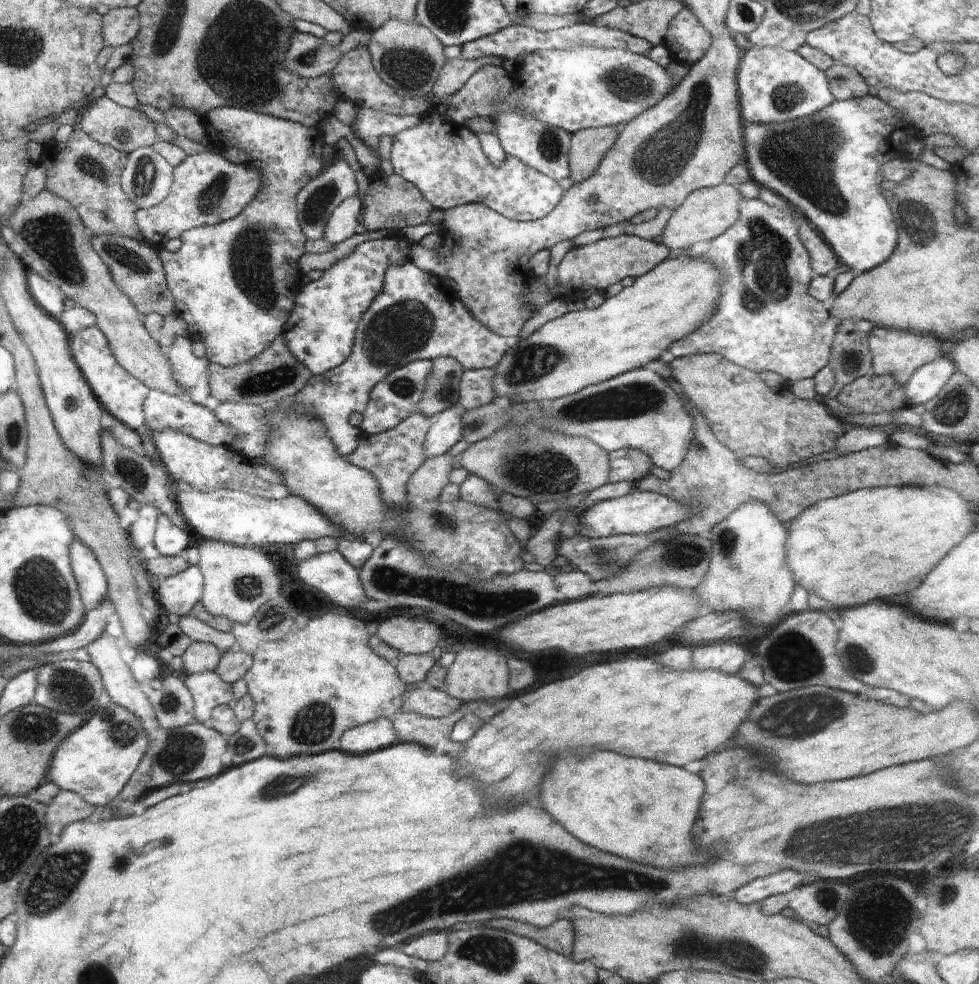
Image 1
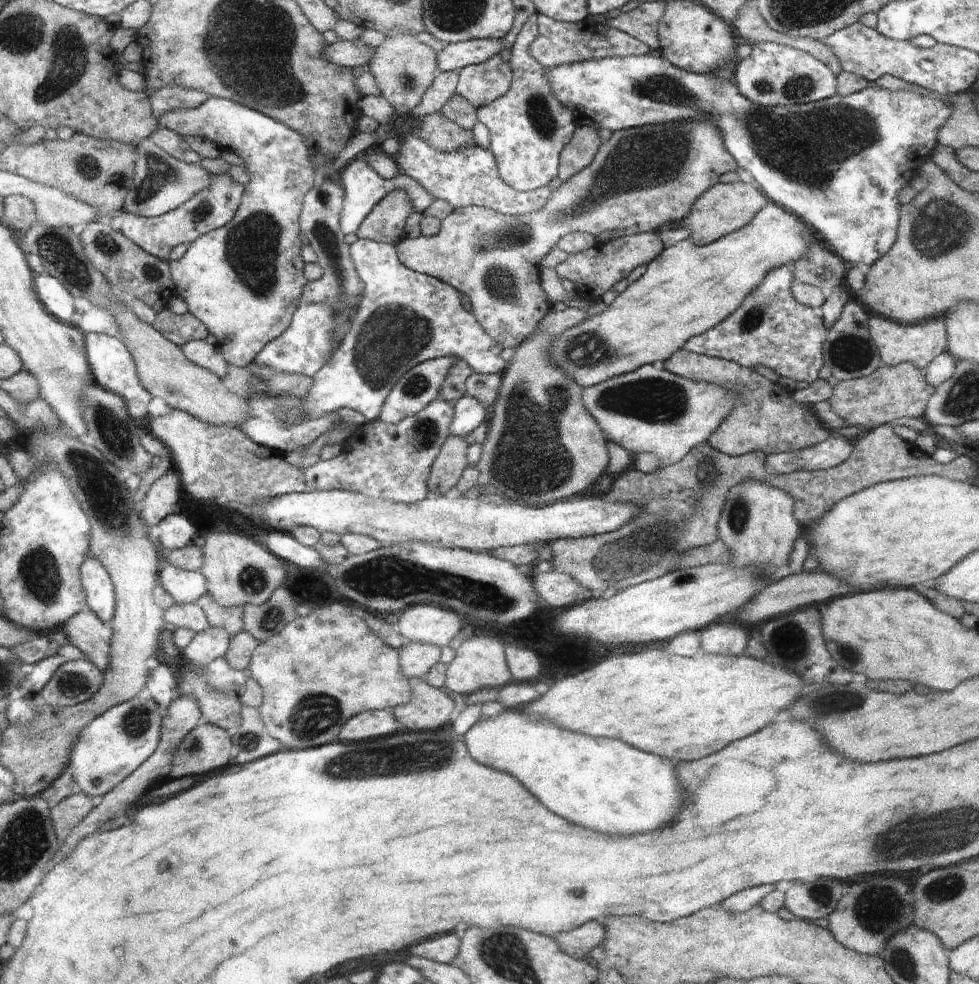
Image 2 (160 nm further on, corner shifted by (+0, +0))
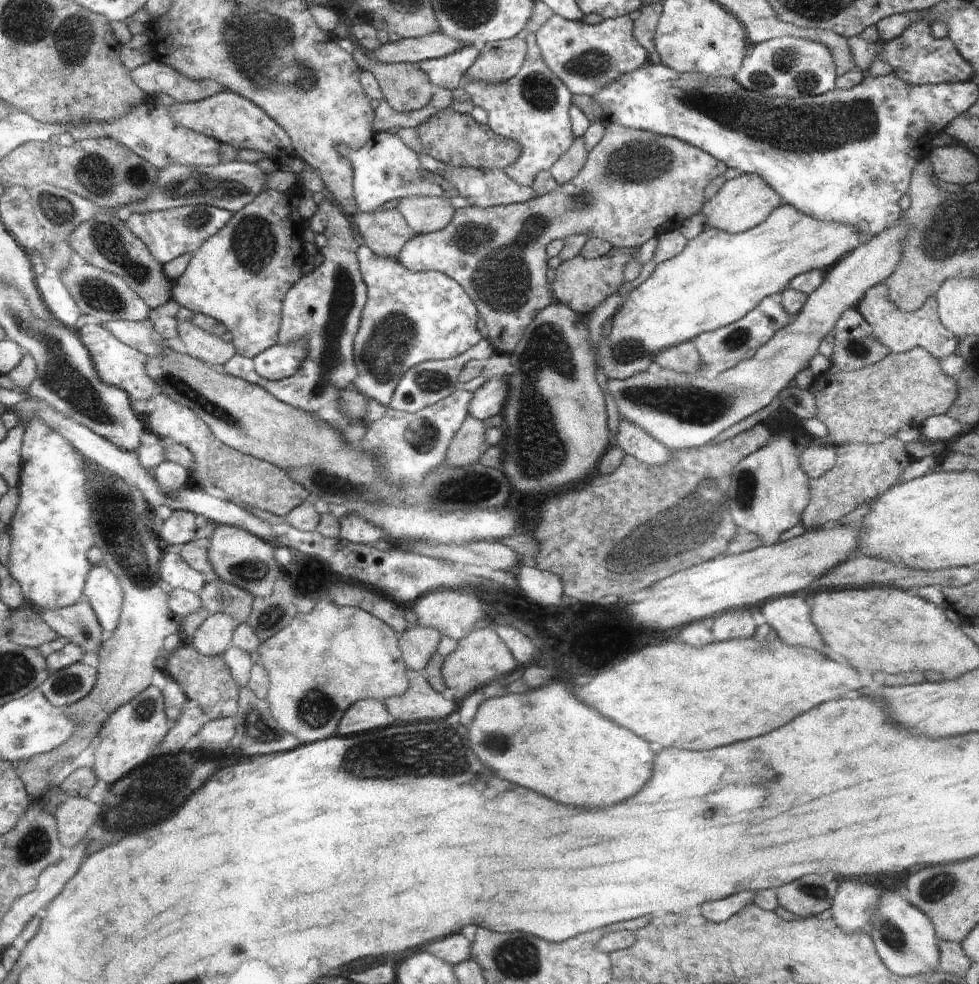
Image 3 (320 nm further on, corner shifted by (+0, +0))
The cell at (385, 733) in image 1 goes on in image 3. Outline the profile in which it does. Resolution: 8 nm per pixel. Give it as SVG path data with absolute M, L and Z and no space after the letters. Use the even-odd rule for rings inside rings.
M374 698L358 700L342 716L342 720L338 724L338 734L352 736L352 734L360 734L360 732L386 728L396 722L398 721L388 712L382 700L374 700Z

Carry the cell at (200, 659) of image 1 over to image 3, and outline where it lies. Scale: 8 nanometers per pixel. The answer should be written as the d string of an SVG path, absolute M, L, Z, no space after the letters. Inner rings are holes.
M225 612L208 615L189 642L205 655L222 655L232 646L234 619Z

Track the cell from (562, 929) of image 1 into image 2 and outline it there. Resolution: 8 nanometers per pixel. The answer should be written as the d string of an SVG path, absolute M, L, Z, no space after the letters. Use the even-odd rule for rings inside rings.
M591 921L578 926L576 930L568 930L566 933L552 935L550 938L554 938L558 948L561 948L568 956L590 961L590 952L606 940L604 930L606 928L600 921Z

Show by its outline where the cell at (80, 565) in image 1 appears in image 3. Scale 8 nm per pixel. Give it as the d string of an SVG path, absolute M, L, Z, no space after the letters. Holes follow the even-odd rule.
M98 564L89 572L84 598L93 608L105 637L116 631L124 596L118 578L106 566Z

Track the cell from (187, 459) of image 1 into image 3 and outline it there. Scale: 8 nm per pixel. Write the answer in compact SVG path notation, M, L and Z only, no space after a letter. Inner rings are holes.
M164 393L154 396L154 404L156 410L148 415L146 429L166 441L183 444L190 450L194 458L190 479L195 486L202 488L212 484L220 488L226 494L226 498L238 506L248 508L252 505L281 517L285 517L309 496L309 492L301 484L294 482L284 469L242 454L220 442L209 426L187 406L182 406Z

